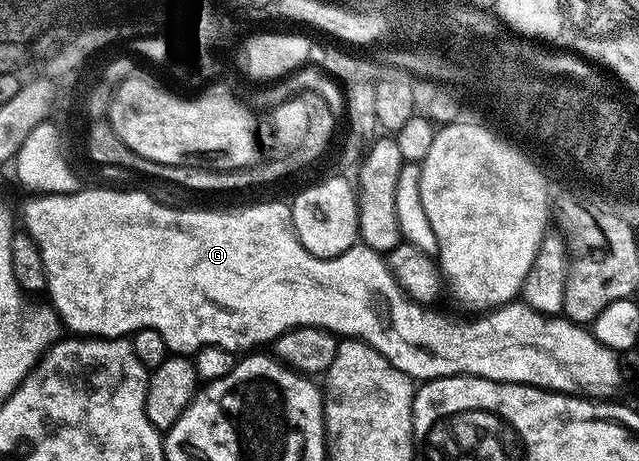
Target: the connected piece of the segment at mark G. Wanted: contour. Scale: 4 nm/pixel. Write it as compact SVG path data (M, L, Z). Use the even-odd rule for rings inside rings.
M99 185L100 187L90 187L85 189L79 189L73 191L70 195L44 195L41 193L35 194L30 197L30 200L22 207L22 219L26 222L24 227L25 234L32 237L32 241L40 249L40 257L44 261L44 269L46 270L46 290L45 294L50 295L49 302L52 304L55 311L58 313L58 318L62 320L62 326L67 332L73 333L78 337L93 337L95 339L121 339L123 337L133 336L135 331L144 329L156 329L156 333L160 333L160 337L164 337L166 342L167 352L175 355L189 356L191 353L197 353L201 347L223 347L229 351L235 353L246 353L251 349L258 349L261 343L266 345L273 344L275 339L282 336L285 331L291 331L297 327L323 327L325 331L333 331L335 335L339 337L353 337L356 339L363 339L368 345L372 345L372 349L376 349L384 357L388 357L388 361L392 361L392 365L396 365L396 369L400 369L400 373L410 376L415 381L425 381L428 379L443 379L444 377L452 377L453 375L475 375L481 379L491 379L497 383L523 383L529 387L544 387L548 391L559 391L561 395L581 395L587 399L597 399L599 401L609 400L618 391L618 386L622 383L622 371L618 368L619 356L615 352L607 349L604 344L600 341L596 341L596 337L591 333L585 326L574 323L571 319L565 317L559 317L556 315L542 315L536 309L532 309L527 303L521 301L515 301L512 303L503 303L501 307L495 307L487 310L485 313L478 313L475 319L461 319L458 315L449 315L446 311L437 311L437 306L427 305L425 303L418 303L417 300L411 299L406 294L405 289L402 288L396 281L396 277L390 272L390 264L379 252L372 250L370 247L364 247L361 245L355 245L347 249L344 253L340 253L335 259L321 259L316 257L312 253L308 253L308 249L304 249L304 245L298 240L298 234L294 231L294 222L290 216L289 206L284 202L282 203L254 203L251 207L238 207L235 211L181 211L178 207L165 207L162 203L157 203L150 195L145 195L142 191L109 191L111 189L106 185Z

